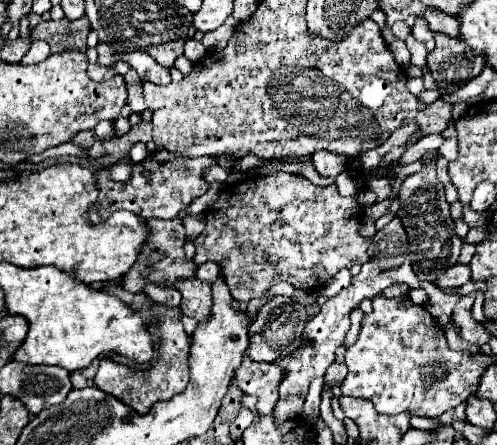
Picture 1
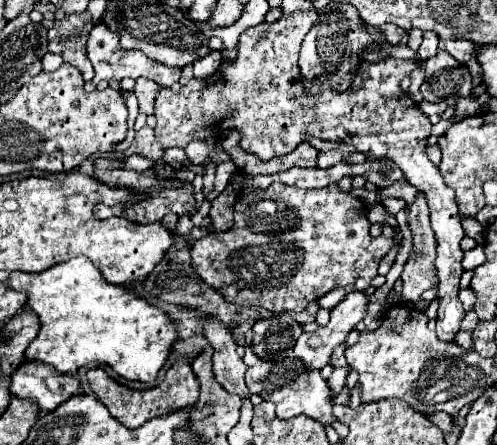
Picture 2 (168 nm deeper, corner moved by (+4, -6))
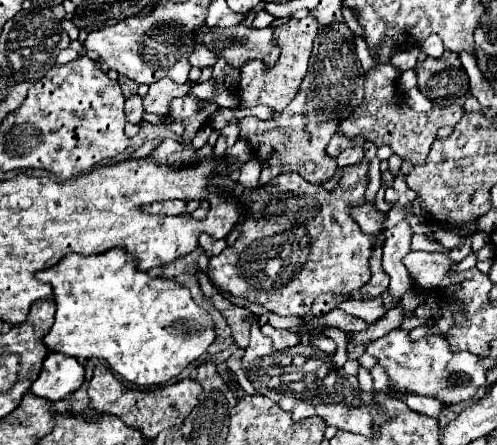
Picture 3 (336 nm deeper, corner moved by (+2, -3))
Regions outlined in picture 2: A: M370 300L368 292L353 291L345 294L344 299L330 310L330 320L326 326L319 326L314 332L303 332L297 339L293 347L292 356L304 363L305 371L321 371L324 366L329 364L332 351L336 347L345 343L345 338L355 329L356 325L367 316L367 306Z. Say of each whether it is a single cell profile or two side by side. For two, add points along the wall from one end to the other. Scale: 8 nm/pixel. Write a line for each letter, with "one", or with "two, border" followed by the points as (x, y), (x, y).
A: one

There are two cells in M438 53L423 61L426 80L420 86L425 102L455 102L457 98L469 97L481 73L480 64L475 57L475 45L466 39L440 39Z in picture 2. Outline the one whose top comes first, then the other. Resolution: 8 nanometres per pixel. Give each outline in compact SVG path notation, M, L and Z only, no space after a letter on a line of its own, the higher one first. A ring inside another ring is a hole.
M440 39L438 47L460 62L460 65L469 68L474 81L478 80L481 68L475 57L475 45L472 42L466 39Z
M438 50L436 55L423 61L426 80L420 86L425 102L455 102L457 98L469 97L476 82L470 69L460 65L450 54Z

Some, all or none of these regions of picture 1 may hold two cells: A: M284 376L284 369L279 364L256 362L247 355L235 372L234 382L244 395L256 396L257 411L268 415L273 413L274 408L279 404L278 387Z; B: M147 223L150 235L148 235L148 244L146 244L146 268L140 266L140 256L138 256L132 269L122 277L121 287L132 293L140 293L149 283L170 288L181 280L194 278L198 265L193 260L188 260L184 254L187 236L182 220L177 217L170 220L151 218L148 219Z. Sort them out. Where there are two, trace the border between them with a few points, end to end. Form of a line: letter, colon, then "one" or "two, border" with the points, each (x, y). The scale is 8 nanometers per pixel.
A: one
B: one

